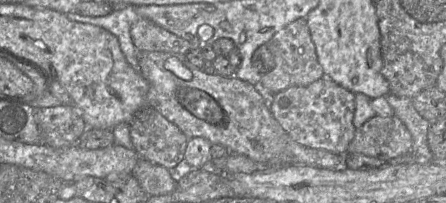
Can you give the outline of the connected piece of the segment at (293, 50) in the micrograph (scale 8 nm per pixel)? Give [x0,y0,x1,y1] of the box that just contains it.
[255,18,324,96]

